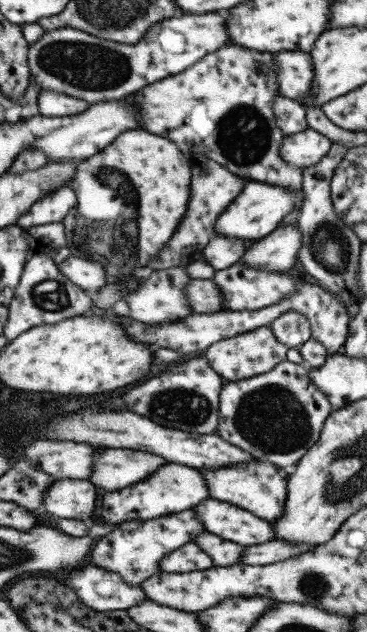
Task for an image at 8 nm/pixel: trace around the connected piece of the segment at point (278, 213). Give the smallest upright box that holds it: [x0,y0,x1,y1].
[213,181,302,243]

